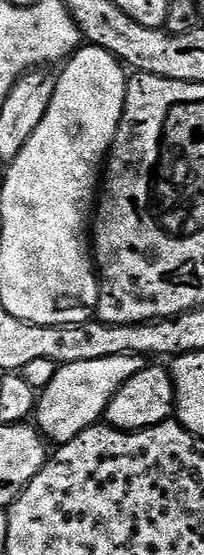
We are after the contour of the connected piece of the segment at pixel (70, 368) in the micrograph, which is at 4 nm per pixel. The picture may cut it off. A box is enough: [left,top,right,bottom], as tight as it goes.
[37,356,144,446]

